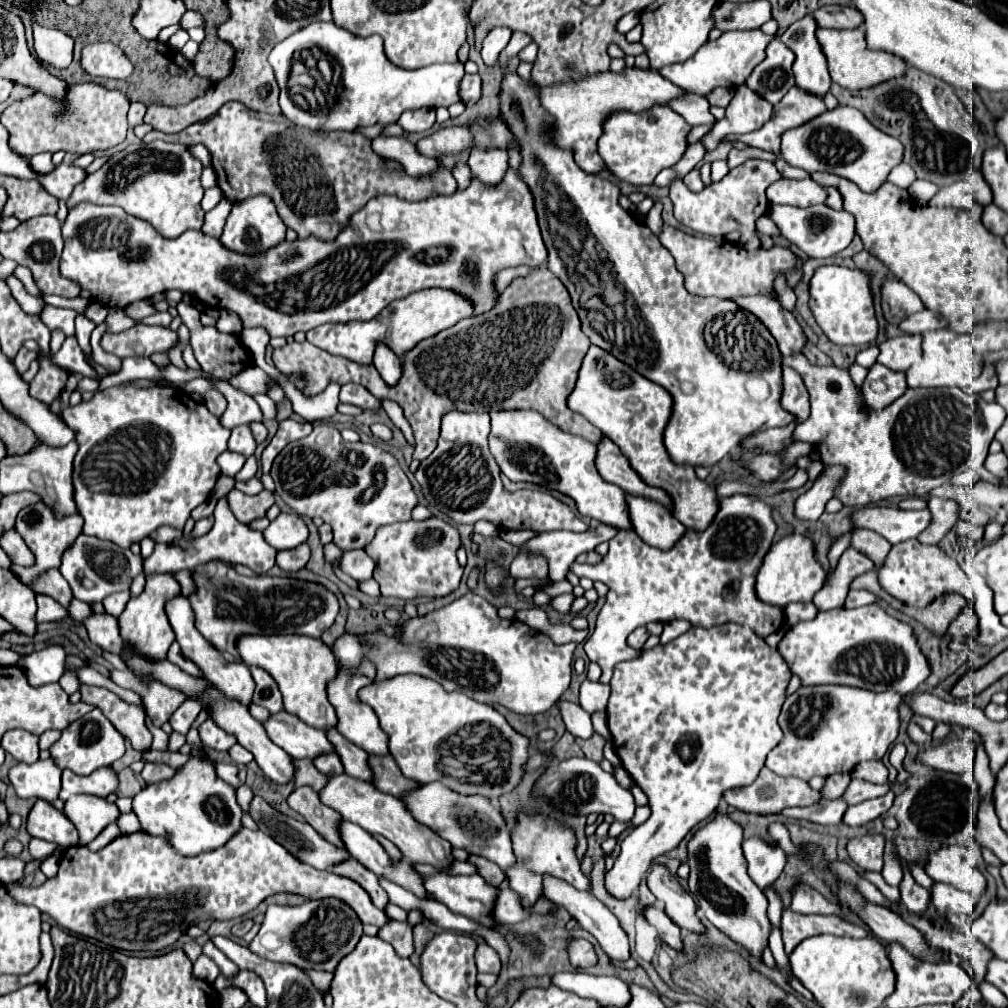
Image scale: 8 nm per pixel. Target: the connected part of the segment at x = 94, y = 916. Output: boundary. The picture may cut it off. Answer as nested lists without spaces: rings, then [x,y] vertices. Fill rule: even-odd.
[[[241,830],[235,834],[225,846],[197,854],[197,856],[181,856],[173,852],[169,840],[155,838],[145,832],[135,832],[129,836],[115,838],[109,846],[99,852],[91,852],[87,846],[71,846],[59,858],[59,874],[47,880],[41,886],[27,886],[15,890],[15,882],[7,884],[7,894],[17,904],[27,904],[39,908],[39,912],[49,914],[56,924],[75,934],[83,934],[95,938],[107,946],[127,952],[159,952],[165,948],[173,948],[175,942],[187,932],[191,924],[197,924],[201,918],[219,918],[219,920],[233,920],[241,918],[247,912],[255,910],[267,896],[277,892],[293,892],[301,894],[309,900],[321,898],[339,898],[347,902],[363,924],[383,926],[387,922],[387,914],[373,906],[369,894],[353,880],[337,876],[327,870],[315,870],[307,864],[299,862],[291,856],[281,844],[277,844],[271,836],[257,830]]]

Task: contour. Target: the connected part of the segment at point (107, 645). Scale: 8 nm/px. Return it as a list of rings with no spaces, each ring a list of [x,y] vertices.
[[[93,612],[89,618],[83,620],[83,626],[87,628],[87,634],[93,644],[97,644],[103,650],[109,650],[117,656],[123,656],[125,644],[119,636],[119,626],[117,626],[115,616],[107,614],[107,612],[103,612],[103,614]]]

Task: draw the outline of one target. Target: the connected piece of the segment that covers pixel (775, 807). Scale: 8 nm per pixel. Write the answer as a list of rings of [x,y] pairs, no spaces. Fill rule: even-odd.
[[[763,768],[757,776],[757,780],[743,788],[731,788],[723,792],[723,802],[729,806],[735,806],[743,812],[757,812],[757,814],[779,814],[787,806],[809,806],[821,800],[821,794],[817,790],[811,790],[805,780],[799,778],[783,778],[771,772],[769,768]]]

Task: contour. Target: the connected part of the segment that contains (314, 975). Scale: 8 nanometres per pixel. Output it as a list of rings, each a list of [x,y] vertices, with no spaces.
[[[307,970],[307,972],[309,972],[309,976],[311,976],[311,980],[313,980],[313,984],[315,984],[321,992],[325,992],[325,990],[331,986],[331,978],[333,978],[331,972],[317,972],[317,970]]]

